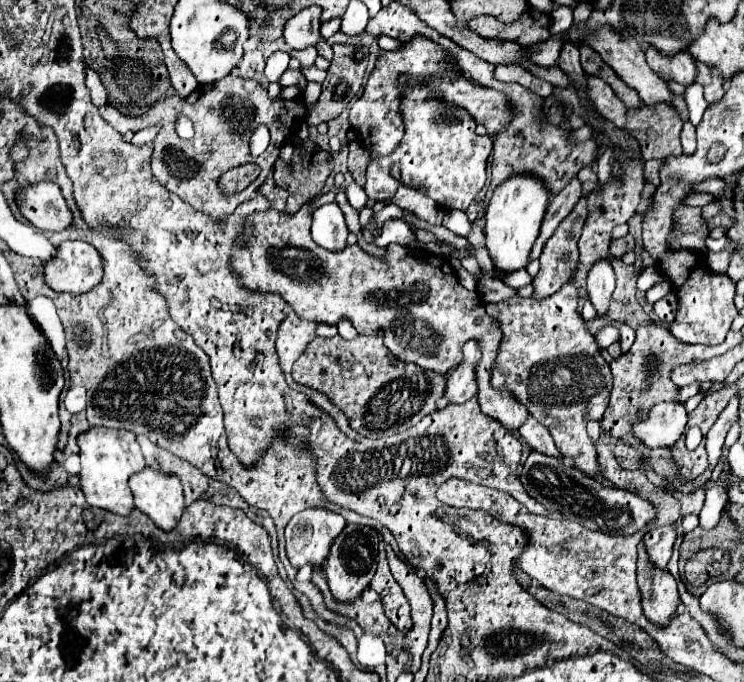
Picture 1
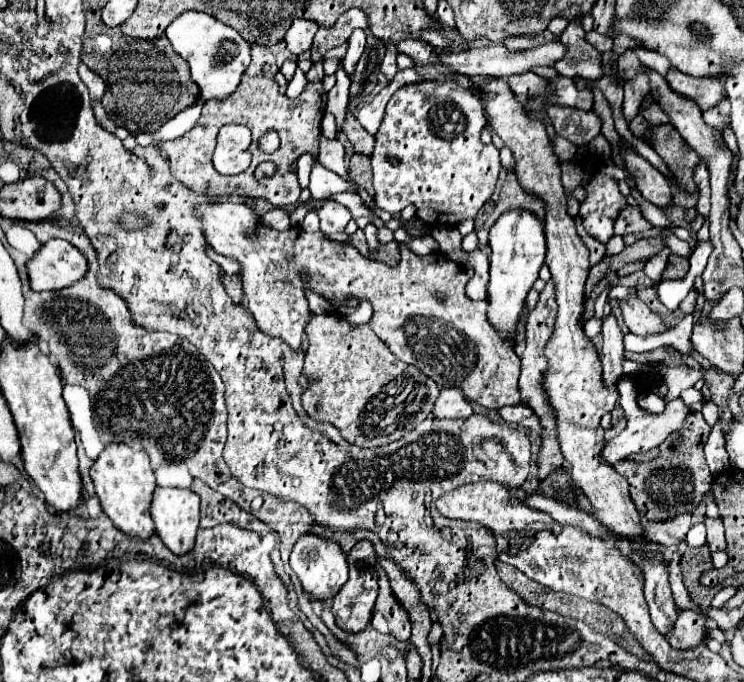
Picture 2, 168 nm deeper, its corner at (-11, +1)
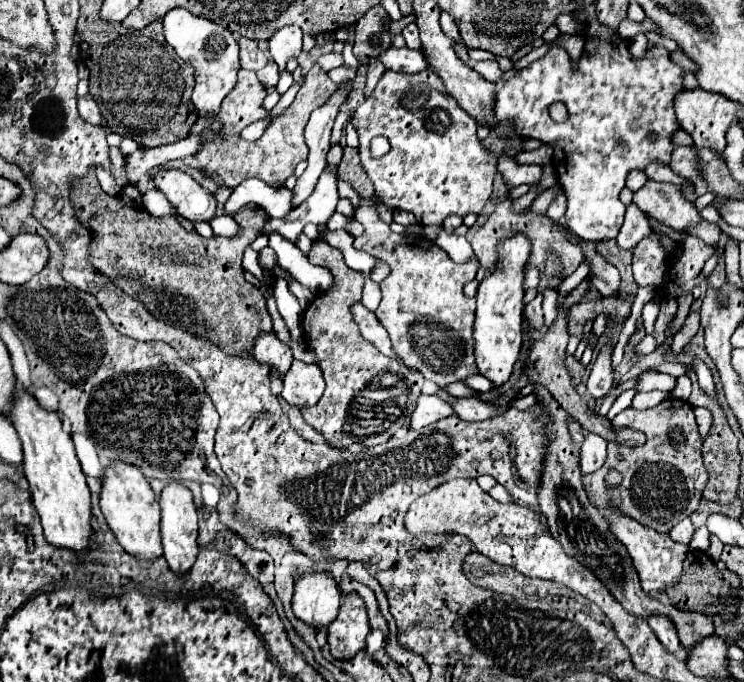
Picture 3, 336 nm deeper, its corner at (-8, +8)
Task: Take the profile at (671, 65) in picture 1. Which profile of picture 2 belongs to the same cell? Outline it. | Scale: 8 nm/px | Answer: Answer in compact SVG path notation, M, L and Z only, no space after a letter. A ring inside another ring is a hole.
M671 70L665 80L671 90L683 98L693 100L701 110L715 108L725 98L725 86L717 78L693 78L679 70Z

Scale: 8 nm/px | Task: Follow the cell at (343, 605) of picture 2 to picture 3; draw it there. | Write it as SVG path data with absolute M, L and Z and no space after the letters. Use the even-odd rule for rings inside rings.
M356 593L344 595L338 617L328 625L328 643L332 655L338 659L350 659L366 645L364 639L368 631L370 623L364 601Z

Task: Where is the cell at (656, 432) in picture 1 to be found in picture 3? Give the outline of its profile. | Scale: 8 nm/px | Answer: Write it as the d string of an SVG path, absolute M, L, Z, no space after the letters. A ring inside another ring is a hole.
M588 433L582 449L580 449L580 465L582 465L582 473L594 473L596 469L600 469L606 461L606 441L594 433Z

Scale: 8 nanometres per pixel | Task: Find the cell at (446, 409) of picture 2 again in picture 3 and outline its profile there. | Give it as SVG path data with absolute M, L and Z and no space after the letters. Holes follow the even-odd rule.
M420 395L416 409L410 417L410 429L420 429L426 427L438 419L444 419L448 415L452 415L454 409L448 401L444 401L438 395Z

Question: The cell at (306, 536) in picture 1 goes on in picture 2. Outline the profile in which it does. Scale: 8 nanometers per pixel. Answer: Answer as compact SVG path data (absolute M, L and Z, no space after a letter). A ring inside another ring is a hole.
M313 534L301 538L293 552L291 552L291 568L293 572L299 576L303 590L313 598L313 600L321 600L321 602L329 602L335 598L335 594L341 590L341 586L347 582L347 560L345 554L341 552L339 544L331 542L331 540L323 540L317 538Z

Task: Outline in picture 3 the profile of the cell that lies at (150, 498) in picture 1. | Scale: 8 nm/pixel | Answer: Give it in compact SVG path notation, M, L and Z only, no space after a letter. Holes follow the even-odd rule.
M170 483L162 489L160 495L160 531L162 531L162 547L164 547L164 557L172 571L188 571L192 563L196 561L198 555L198 517L196 517L196 507L192 501L192 493L188 487L182 483Z

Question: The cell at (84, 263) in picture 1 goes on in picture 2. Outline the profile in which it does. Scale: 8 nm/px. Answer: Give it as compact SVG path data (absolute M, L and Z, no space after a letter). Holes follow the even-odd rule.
M47 240L35 258L27 260L29 286L35 292L61 290L81 280L87 270L83 254L65 240Z

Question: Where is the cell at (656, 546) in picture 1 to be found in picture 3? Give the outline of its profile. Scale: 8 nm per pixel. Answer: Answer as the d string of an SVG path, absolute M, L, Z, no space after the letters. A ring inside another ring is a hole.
M656 613L656 615L650 615L648 617L648 625L652 627L652 631L656 633L656 637L660 639L660 643L676 653L678 647L680 647L680 639L678 639L678 633L676 633L676 625L672 623L672 619L668 619L668 615L662 615L662 613Z

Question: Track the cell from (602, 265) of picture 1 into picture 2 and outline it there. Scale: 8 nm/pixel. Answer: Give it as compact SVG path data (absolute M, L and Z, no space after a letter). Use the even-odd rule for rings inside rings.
M613 314L603 322L603 350L601 350L601 366L603 366L603 384L615 386L623 378L623 332L617 326Z

